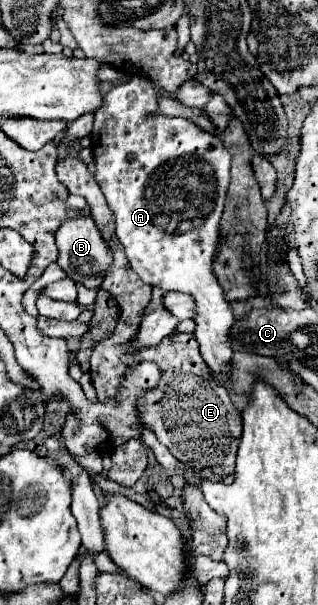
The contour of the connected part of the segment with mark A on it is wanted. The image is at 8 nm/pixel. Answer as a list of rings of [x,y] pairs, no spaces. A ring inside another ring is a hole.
[[[132,76],[130,82],[114,86],[104,96],[104,102],[106,104],[94,114],[92,150],[96,158],[96,182],[116,216],[116,236],[126,250],[132,270],[146,284],[194,296],[198,306],[194,336],[200,344],[200,354],[216,374],[224,374],[234,354],[230,348],[230,330],[236,318],[212,274],[212,260],[230,184],[230,152],[224,148],[220,136],[204,132],[188,118],[168,118],[160,114],[158,88],[148,78]]]

